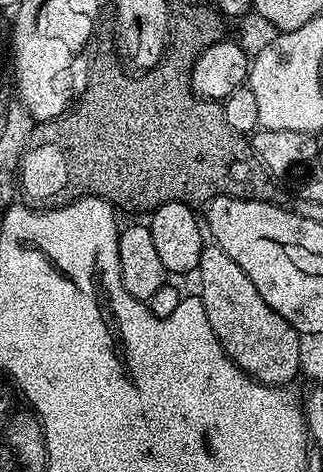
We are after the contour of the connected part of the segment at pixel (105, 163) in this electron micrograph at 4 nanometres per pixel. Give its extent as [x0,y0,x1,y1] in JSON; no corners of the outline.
[19,43,281,213]

